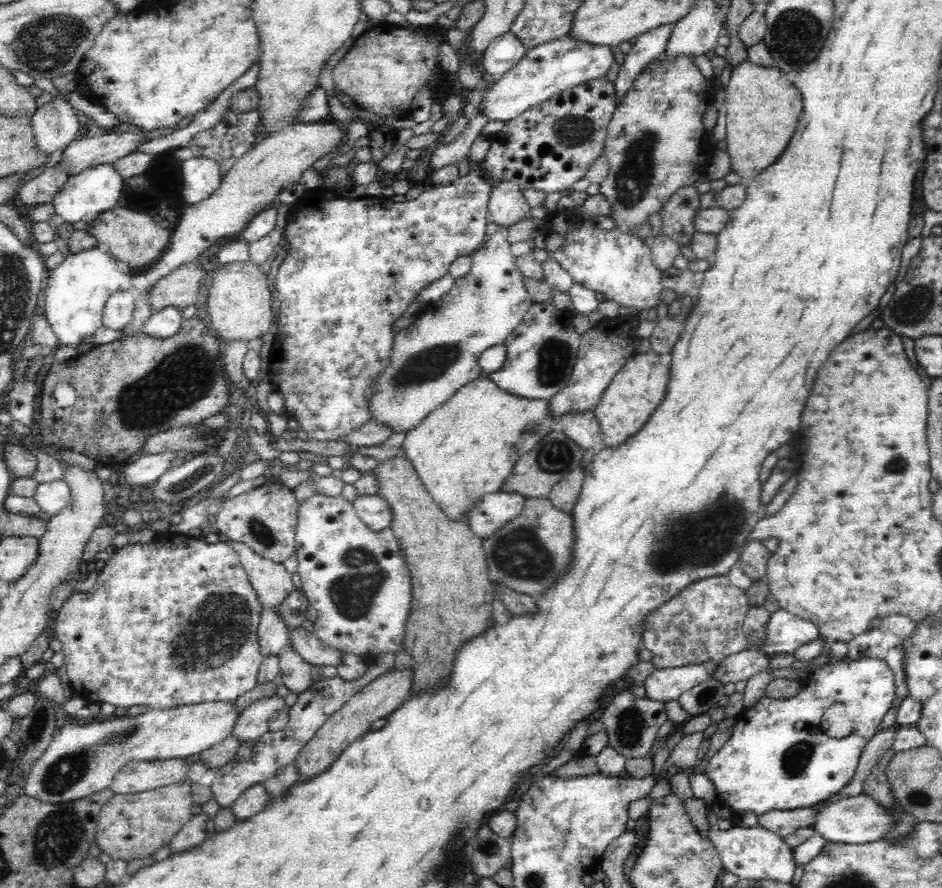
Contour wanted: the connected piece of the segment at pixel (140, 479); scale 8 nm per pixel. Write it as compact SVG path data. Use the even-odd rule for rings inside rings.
M162 452L162 454L146 454L136 462L126 464L126 480L134 486L150 486L154 484L164 472L170 470L170 464L176 460L176 452Z

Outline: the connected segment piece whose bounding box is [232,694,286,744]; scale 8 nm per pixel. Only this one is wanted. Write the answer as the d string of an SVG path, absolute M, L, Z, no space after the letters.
M276 694L270 698L262 698L252 702L248 708L244 708L238 716L238 722L234 724L234 732L232 736L238 738L242 744L244 742L256 742L258 738L262 738L264 734L268 734L268 722L272 718L272 714L276 714L278 710L282 710L286 706L284 698L278 698Z

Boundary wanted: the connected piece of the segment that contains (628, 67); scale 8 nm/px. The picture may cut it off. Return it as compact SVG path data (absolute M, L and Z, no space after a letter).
M666 24L666 26L658 26L658 28L648 30L648 32L644 32L644 34L638 36L638 42L632 46L630 54L624 56L626 62L624 62L624 66L620 66L620 74L618 74L616 82L614 82L616 96L618 96L616 106L620 106L622 98L626 96L626 92L632 86L632 82L636 80L636 76L652 60L660 58L666 52L672 32L674 32L674 24Z

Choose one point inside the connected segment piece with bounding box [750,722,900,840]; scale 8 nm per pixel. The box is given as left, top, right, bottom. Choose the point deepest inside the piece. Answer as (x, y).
(784, 822)

